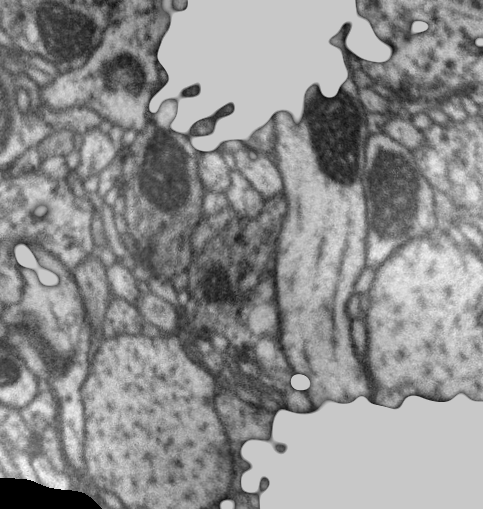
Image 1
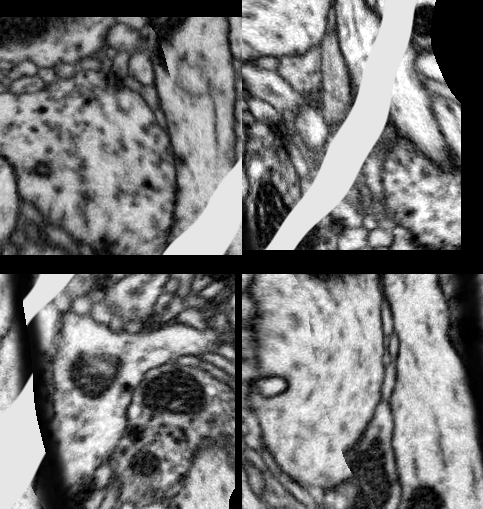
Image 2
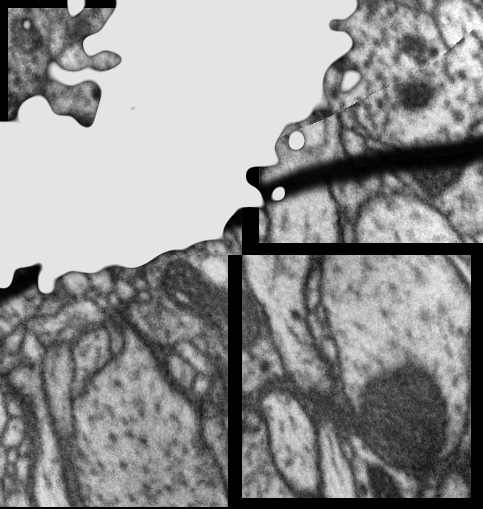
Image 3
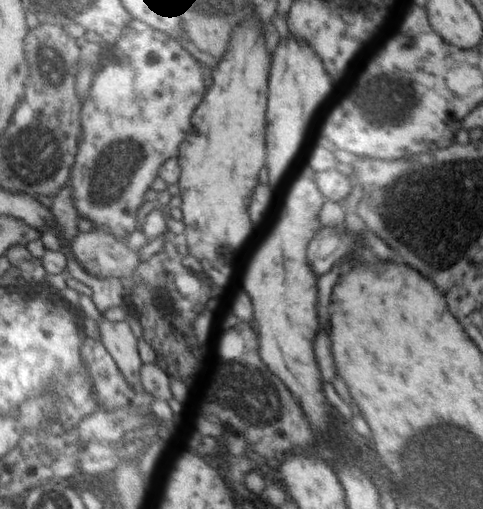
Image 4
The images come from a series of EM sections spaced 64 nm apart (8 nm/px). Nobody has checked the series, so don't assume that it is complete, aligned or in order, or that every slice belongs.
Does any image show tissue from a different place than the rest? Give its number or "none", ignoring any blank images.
none

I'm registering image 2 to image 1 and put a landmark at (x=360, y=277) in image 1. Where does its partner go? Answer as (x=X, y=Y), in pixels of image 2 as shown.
(x=389, y=387)

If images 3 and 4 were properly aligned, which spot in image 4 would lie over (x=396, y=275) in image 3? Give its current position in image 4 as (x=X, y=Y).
(x=416, y=350)

